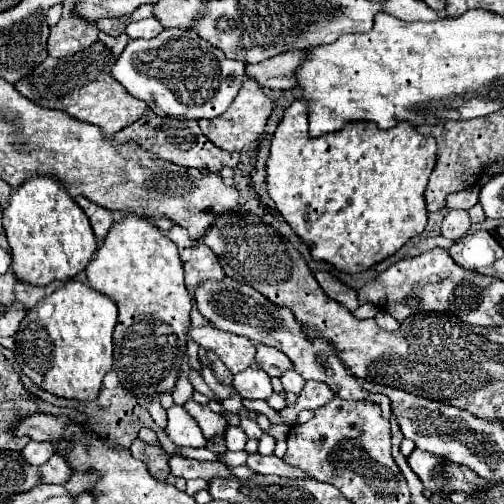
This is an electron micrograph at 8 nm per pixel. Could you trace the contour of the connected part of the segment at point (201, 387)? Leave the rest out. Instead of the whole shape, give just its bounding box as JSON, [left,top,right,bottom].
[188,371,220,401]

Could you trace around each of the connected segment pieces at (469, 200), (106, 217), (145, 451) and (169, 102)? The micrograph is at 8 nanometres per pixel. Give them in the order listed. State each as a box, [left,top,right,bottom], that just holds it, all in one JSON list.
[[446,185,480,211],[76,197,114,243],[130,439,170,481],[112,29,244,119]]

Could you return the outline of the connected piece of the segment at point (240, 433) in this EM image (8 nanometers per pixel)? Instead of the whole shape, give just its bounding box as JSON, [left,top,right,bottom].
[225,426,247,451]

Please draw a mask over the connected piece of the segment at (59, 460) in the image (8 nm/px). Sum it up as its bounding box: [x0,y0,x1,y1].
[38,455,72,485]

